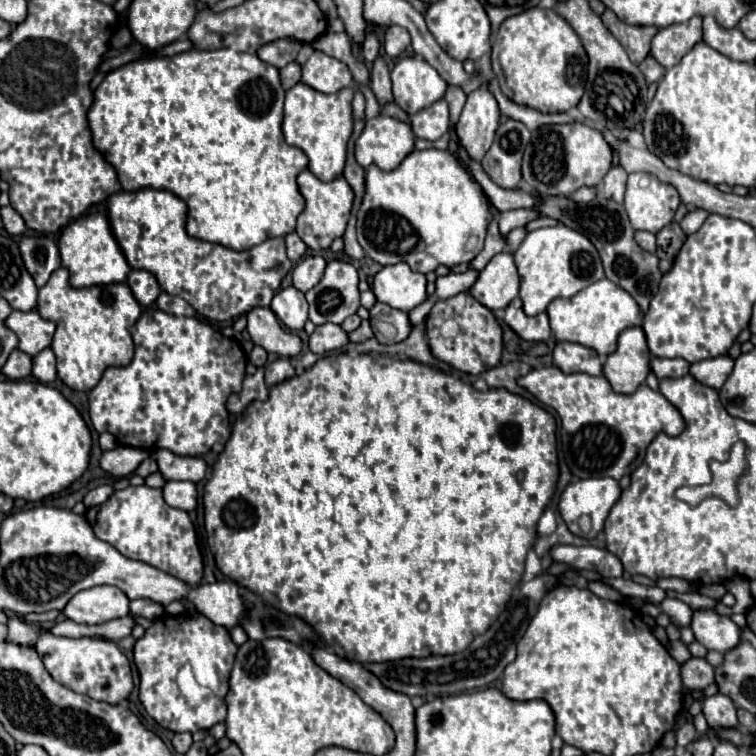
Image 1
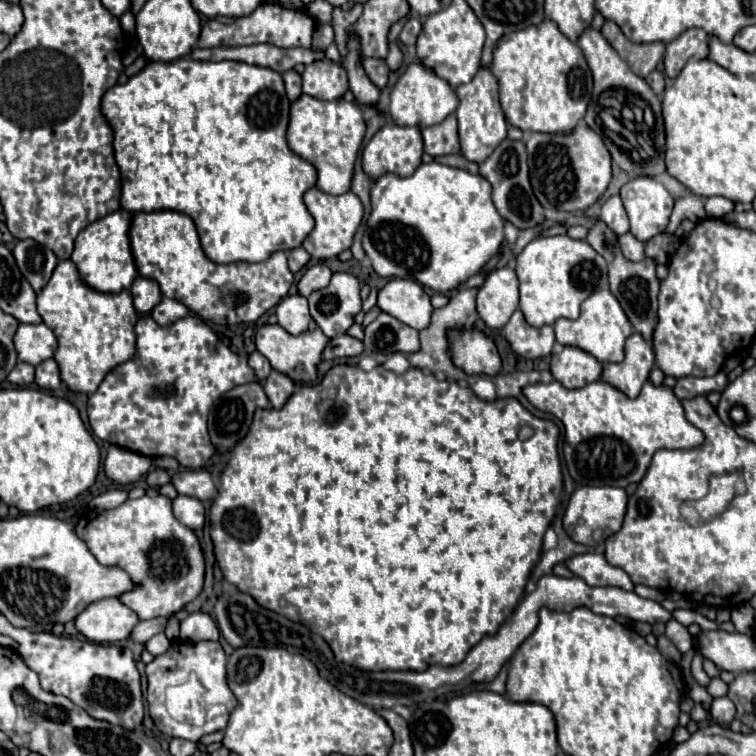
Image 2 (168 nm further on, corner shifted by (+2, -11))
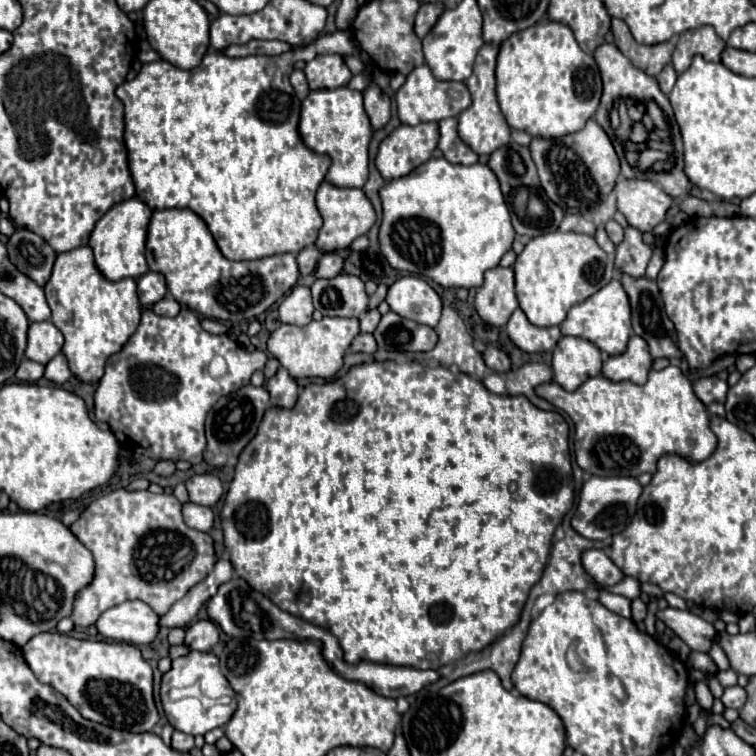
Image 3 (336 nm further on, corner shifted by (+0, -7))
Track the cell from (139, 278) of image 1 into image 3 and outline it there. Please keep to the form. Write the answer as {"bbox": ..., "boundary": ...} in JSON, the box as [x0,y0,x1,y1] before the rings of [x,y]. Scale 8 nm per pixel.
{"bbox":[138,271,168,307],"boundary":[[[148,271],[146,275],[138,279],[138,297],[144,307],[158,303],[160,299],[166,297],[166,293],[168,293],[168,287],[166,287],[166,279],[162,273]]]}

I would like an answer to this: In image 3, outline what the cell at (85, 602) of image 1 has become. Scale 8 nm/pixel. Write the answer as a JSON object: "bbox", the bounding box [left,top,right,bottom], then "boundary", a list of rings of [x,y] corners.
{"bbox":[96,601,160,645],"boundary":[[[124,601],[110,607],[96,621],[98,631],[114,641],[148,645],[158,637],[160,617],[144,601]]]}

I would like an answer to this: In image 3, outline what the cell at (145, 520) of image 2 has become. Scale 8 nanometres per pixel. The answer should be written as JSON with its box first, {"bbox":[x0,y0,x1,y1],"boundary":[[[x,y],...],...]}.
{"bbox":[70,489,216,627],"boundary":[[[116,489],[112,493],[106,493],[90,503],[86,511],[70,525],[72,535],[90,549],[94,555],[94,577],[92,581],[76,593],[74,609],[70,619],[78,627],[90,627],[98,621],[98,617],[114,607],[120,605],[126,599],[140,599],[148,603],[158,615],[166,615],[168,609],[182,599],[194,583],[202,581],[210,567],[216,563],[214,555],[214,541],[208,533],[190,529],[182,519],[182,505],[174,495],[162,493],[156,495],[152,491],[128,491],[128,489]]]}

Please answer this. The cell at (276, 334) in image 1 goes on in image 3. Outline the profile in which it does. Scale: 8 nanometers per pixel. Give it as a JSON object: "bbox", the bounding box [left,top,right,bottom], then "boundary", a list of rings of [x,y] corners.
{"bbox":[268,317,360,379],"boundary":[[[322,317],[320,321],[310,321],[308,325],[280,325],[268,339],[268,351],[280,361],[282,367],[290,371],[294,379],[300,377],[334,377],[344,365],[344,353],[352,345],[354,337],[360,333],[358,319],[344,317]]]}

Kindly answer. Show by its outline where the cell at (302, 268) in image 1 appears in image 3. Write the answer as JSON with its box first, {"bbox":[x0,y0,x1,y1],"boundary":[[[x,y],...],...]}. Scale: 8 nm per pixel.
{"bbox":[316,247,352,279],"boundary":[[[350,247],[344,249],[336,249],[336,251],[324,251],[318,259],[318,269],[316,269],[316,277],[318,279],[330,279],[334,275],[338,275],[344,267],[344,261],[348,259],[348,255],[352,253]]]}

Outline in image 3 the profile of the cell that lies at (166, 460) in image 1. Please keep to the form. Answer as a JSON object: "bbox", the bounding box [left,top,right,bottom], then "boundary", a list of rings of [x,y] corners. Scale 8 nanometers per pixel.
{"bbox":[186,473,224,507],"boundary":[[[210,473],[190,477],[186,481],[186,487],[190,493],[190,501],[196,505],[206,505],[206,507],[216,505],[224,493],[220,479],[216,475],[210,475]]]}

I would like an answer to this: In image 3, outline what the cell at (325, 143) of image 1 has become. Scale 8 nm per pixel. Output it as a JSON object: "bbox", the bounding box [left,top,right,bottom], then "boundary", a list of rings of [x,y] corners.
{"bbox":[300,87,372,187],"boundary":[[[348,87],[310,91],[310,95],[302,101],[300,135],[312,151],[332,157],[332,167],[326,175],[328,183],[334,183],[336,187],[362,187],[366,183],[372,125],[364,111],[360,91],[352,91]]]}

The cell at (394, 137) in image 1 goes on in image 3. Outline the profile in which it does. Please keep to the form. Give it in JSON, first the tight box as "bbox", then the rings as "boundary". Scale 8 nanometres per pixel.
{"bbox":[376,123,438,181],"boundary":[[[438,123],[400,125],[380,143],[376,167],[386,181],[410,175],[418,165],[432,157],[438,145]]]}

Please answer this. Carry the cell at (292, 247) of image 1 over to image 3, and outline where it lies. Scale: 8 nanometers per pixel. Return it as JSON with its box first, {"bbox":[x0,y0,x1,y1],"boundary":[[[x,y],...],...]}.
{"bbox":[296,245,320,275],"boundary":[[[314,245],[304,247],[304,249],[296,255],[296,261],[298,261],[300,273],[302,273],[302,275],[310,275],[310,273],[314,273],[316,263],[318,263],[318,257],[320,257],[320,251],[318,251]]]}

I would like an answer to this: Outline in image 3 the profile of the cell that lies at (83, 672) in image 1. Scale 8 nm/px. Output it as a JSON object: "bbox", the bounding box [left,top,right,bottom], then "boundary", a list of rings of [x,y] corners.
{"bbox":[24,633,160,733],"boundary":[[[42,633],[34,635],[24,647],[24,659],[34,671],[36,679],[40,683],[52,685],[58,693],[62,693],[78,711],[82,717],[114,727],[114,729],[126,729],[132,733],[148,733],[158,723],[160,715],[154,703],[154,675],[152,667],[142,659],[142,653],[138,647],[130,643],[108,643],[108,641],[86,641],[86,639],[72,639],[62,633]]]}

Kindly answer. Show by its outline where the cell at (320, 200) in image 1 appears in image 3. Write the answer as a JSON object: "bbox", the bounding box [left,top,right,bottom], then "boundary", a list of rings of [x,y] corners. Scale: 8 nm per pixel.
{"bbox":[316,181,376,251],"boundary":[[[324,181],[316,193],[316,205],[324,219],[316,241],[318,251],[334,251],[338,247],[348,247],[356,237],[368,233],[368,229],[376,223],[376,211],[362,189],[342,189]]]}

